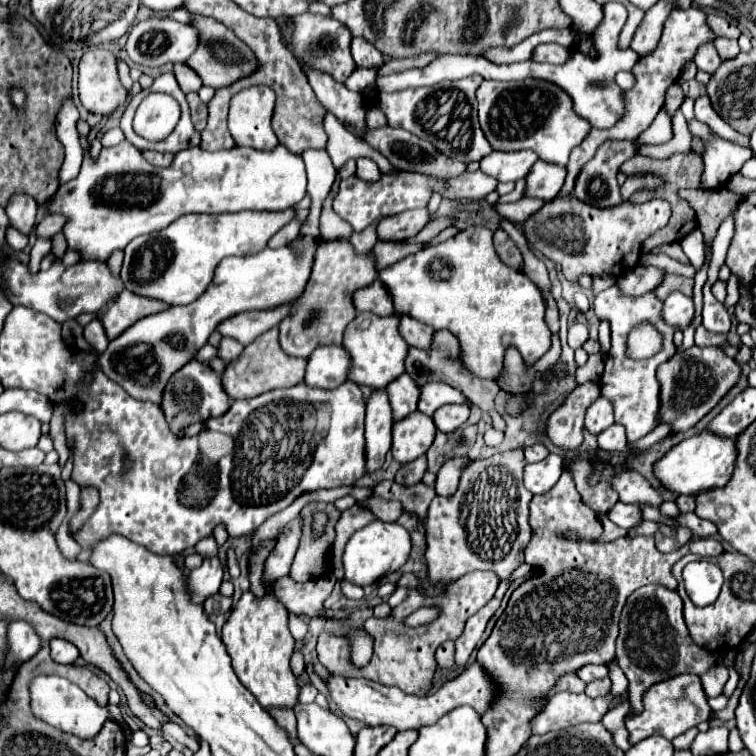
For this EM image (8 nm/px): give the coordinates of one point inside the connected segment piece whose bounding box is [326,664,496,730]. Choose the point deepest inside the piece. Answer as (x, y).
(367, 701)

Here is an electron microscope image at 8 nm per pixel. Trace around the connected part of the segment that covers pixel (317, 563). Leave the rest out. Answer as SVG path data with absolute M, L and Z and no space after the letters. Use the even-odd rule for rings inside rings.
M310 502L302 508L300 516L302 516L302 536L300 536L300 546L290 572L294 572L292 578L318 580L328 576L328 572L332 570L330 560L332 560L332 544L336 538L334 526L340 518L340 512L332 502ZM316 510L324 510L330 516L326 534L320 540L312 538L312 514Z

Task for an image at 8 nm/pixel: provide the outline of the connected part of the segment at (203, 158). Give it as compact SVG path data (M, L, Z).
M124 140L114 148L102 148L96 162L92 162L90 154L84 154L78 178L58 188L52 202L48 202L48 210L68 218L64 236L70 248L82 252L84 260L108 260L114 250L128 246L128 242L116 246L114 226L120 226L120 238L136 238L162 230L186 214L284 210L298 204L304 196L304 160L284 144L278 144L274 150L234 146L218 152L204 152L204 148L192 146L180 150L170 168L156 168Z

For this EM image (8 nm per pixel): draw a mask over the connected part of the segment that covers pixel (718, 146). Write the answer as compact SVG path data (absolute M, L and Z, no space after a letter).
M698 120L688 122L688 130L692 138L700 138L704 142L702 160L704 160L704 174L700 180L702 190L722 188L732 174L738 174L742 164L750 158L750 150L730 144L714 134L708 126Z

